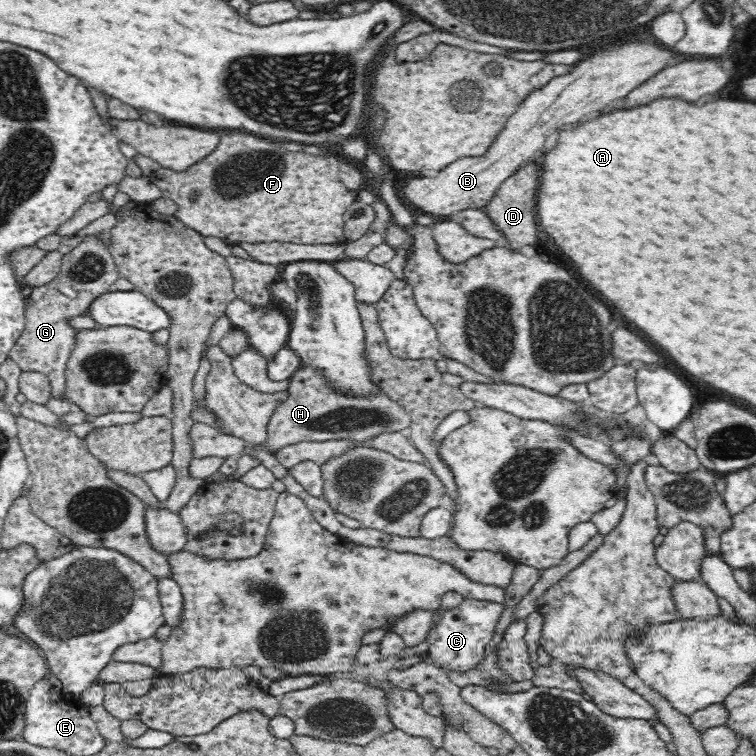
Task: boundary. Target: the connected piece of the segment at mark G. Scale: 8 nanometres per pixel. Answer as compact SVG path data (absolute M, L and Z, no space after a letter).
M88 235L71 252L63 255L61 271L54 280L46 285L33 287L31 295L25 301L25 327L18 340L14 343L9 357L20 365L23 371L38 371L46 374L49 378L51 397L54 400L66 399L65 368L67 367L70 354L76 346L76 334L78 329L70 325L70 318L82 316L92 306L96 298L111 292L113 284L120 278L117 266L108 248L101 246L99 240Z

